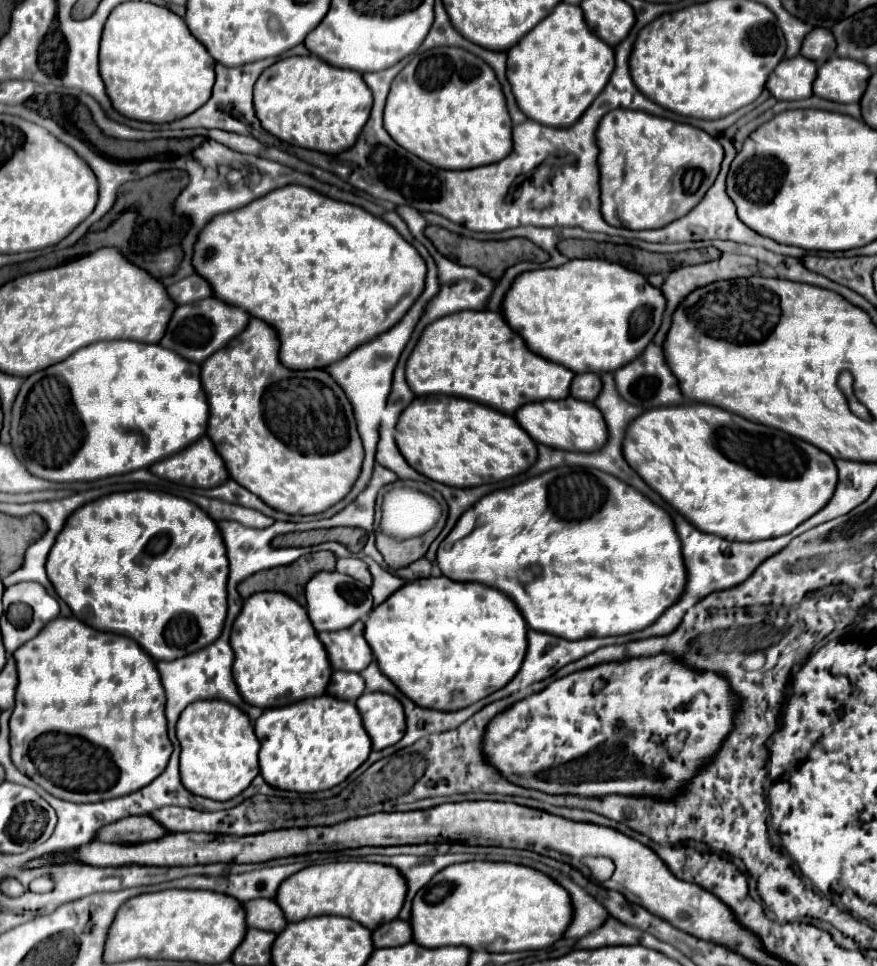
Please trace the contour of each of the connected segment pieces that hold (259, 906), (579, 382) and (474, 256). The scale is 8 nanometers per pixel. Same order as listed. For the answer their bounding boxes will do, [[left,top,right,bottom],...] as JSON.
[[242,901,286,933],[572,373,602,401],[426,227,548,277]]

